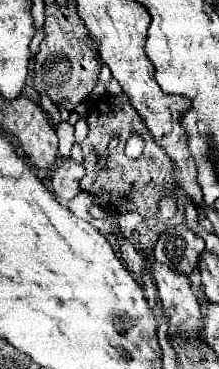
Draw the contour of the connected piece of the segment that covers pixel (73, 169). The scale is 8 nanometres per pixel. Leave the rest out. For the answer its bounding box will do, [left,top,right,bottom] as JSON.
[51,159,85,205]

